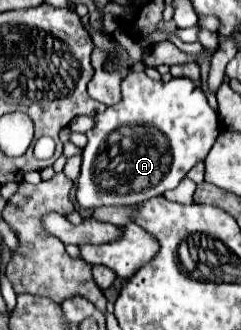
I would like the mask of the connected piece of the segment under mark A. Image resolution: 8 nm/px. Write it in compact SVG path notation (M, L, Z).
M133 72L133 76L127 76L123 80L121 102L109 106L103 114L97 114L95 120L97 126L87 132L89 142L83 150L83 166L77 182L77 200L87 212L101 206L125 204L125 200L149 200L175 188L197 162L205 160L221 132L217 112L209 106L203 90L199 90L189 78L173 78L171 82L161 84L151 80L145 72Z

